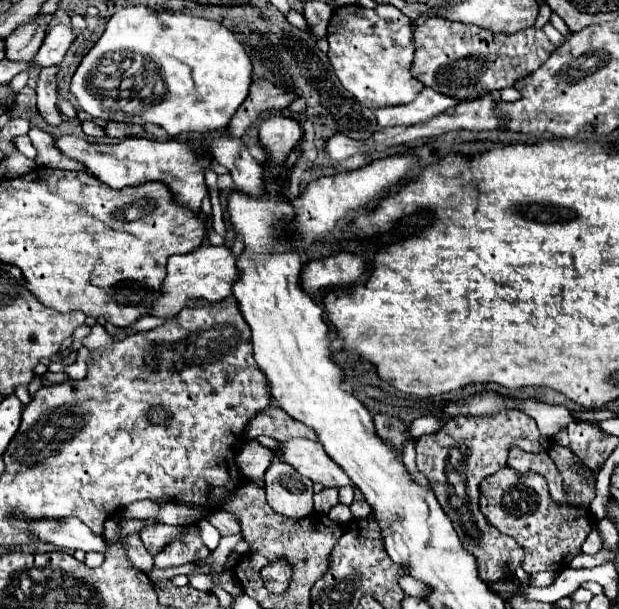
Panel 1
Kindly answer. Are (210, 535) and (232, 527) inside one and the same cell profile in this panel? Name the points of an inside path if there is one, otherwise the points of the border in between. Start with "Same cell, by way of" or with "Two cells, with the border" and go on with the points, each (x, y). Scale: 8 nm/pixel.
Two cells, with the border (206, 519), (210, 524), (214, 525), (214, 528), (218, 529), (218, 532), (220, 532), (221, 537)

